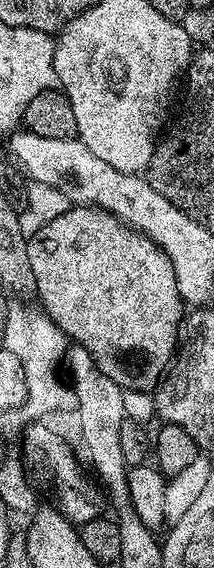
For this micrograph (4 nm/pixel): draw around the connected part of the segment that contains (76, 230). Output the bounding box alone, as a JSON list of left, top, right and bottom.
[26,205,184,391]

